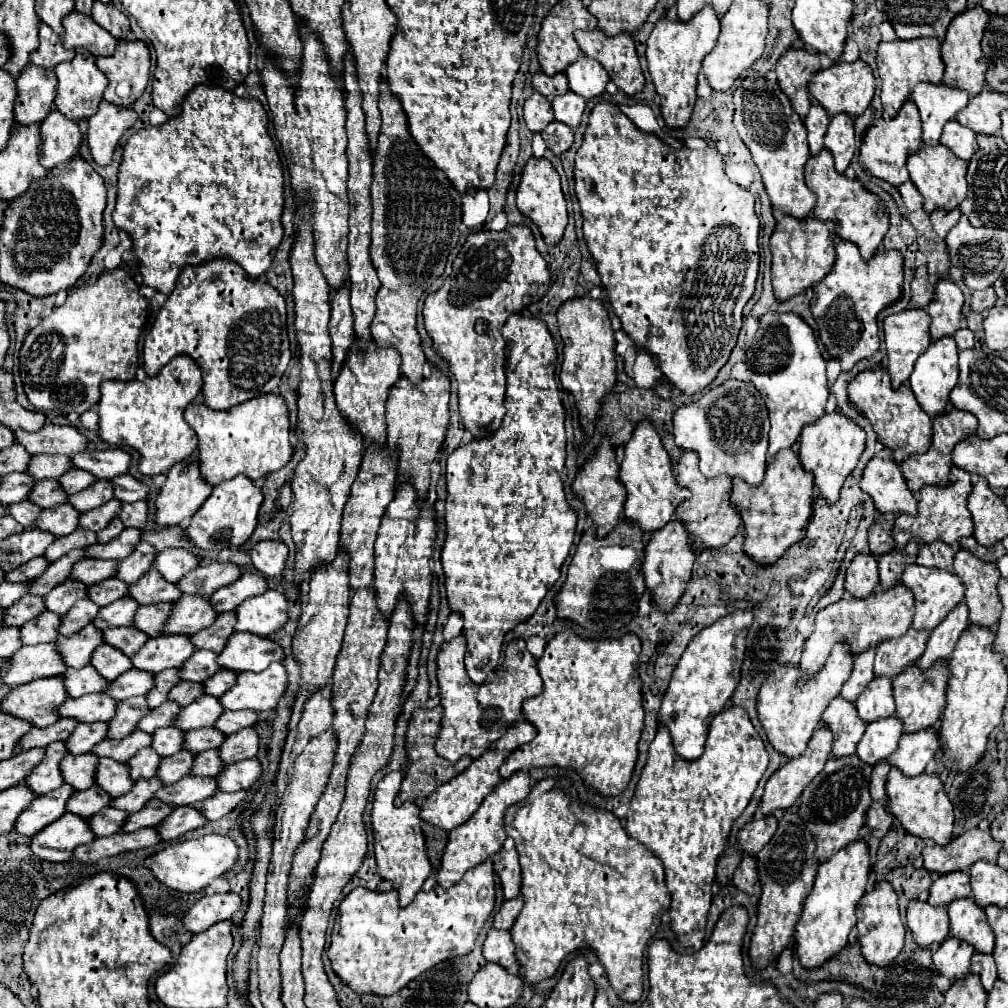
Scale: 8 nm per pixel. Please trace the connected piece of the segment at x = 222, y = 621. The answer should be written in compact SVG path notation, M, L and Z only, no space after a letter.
M221 613L221 615L217 615L217 623L213 623L213 627L195 633L189 639L197 649L209 649L213 653L219 653L225 647L229 635L235 633L233 627L235 627L235 615Z

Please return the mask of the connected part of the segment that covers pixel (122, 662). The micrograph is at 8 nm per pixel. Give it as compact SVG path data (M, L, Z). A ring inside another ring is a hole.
M103 643L101 647L97 647L97 651L93 651L91 665L107 681L117 679L121 673L125 673L125 671L129 671L133 667L133 663L131 663L131 659L127 655L123 655L121 651L117 651L115 647L111 647L107 643Z

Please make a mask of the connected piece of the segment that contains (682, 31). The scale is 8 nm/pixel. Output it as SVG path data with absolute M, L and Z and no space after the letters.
M711 7L699 11L687 23L669 21L665 17L655 25L647 41L647 65L655 83L655 91L661 97L661 115L671 129L687 127L697 101L695 87L697 87L697 75L701 71L701 61L705 59L705 55L709 55L709 51L713 51L713 45L717 45L717 37L719 37L719 19Z

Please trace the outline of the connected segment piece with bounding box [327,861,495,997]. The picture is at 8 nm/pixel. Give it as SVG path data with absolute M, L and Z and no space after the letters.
M491 861L473 867L449 889L435 887L419 895L407 907L399 907L397 893L353 889L339 905L331 931L327 957L337 977L353 991L389 997L437 963L467 955L473 949L483 923L495 905Z

